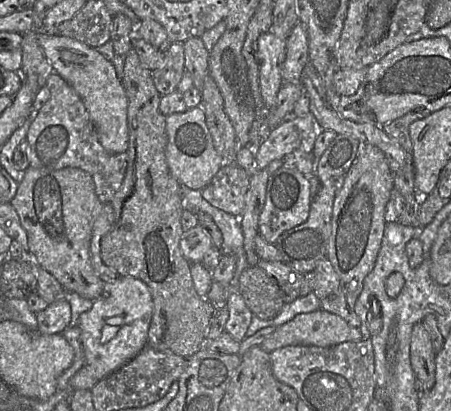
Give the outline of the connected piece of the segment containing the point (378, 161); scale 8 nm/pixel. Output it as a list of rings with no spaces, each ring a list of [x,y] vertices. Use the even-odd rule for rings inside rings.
[[[360,142],[355,161],[339,183],[327,244],[326,257],[339,277],[339,287],[336,293],[320,300],[321,309],[340,316],[358,329],[361,322],[354,306],[381,248],[386,226],[385,209],[393,188],[394,173],[384,153],[374,145]]]

